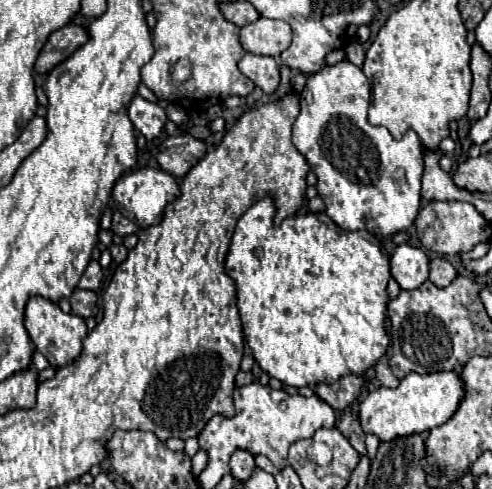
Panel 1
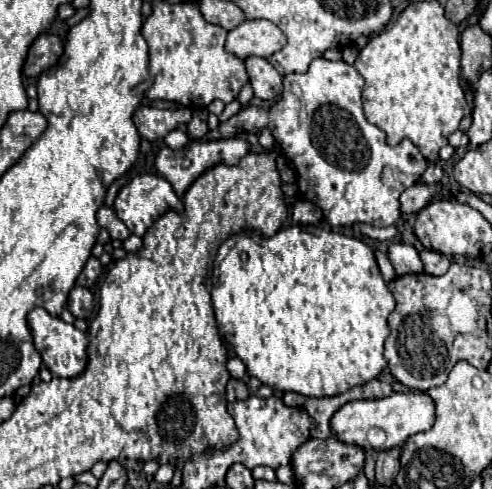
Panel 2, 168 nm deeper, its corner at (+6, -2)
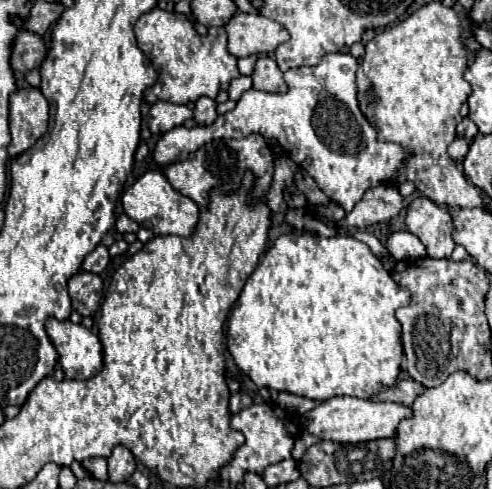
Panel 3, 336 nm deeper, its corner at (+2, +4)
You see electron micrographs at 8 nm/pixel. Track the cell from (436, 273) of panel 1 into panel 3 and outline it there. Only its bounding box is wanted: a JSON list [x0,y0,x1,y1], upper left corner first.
[405,196,455,258]

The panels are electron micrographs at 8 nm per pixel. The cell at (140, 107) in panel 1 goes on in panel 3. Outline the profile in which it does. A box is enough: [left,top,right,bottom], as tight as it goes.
[149,102,193,134]

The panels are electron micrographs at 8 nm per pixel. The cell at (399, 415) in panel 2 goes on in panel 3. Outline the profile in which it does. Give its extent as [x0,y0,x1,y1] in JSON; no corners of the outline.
[305,396,411,444]

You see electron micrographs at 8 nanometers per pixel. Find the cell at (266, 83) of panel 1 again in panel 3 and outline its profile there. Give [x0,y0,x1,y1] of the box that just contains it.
[251,56,287,94]

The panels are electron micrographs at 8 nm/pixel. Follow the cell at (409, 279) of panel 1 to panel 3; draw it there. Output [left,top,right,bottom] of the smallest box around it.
[387,230,427,260]

